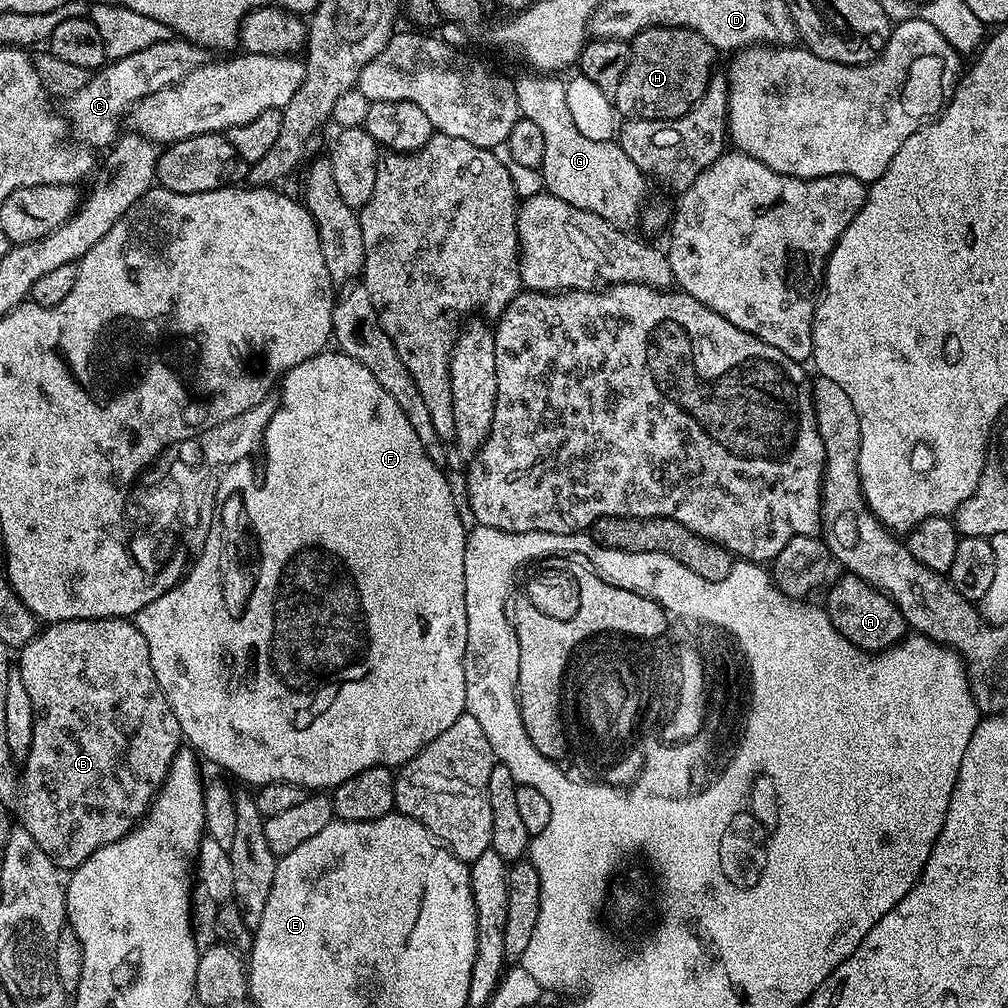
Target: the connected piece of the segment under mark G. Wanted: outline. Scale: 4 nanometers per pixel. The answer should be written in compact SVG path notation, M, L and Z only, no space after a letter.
M528 74L515 77L518 106L523 119L535 122L542 130L546 154L538 169L543 177L543 187L554 198L590 210L616 228L632 230L640 220L640 207L644 204L644 173L626 158L626 150L615 139L594 142L584 137L574 126L574 117L566 102L565 81L552 74Z

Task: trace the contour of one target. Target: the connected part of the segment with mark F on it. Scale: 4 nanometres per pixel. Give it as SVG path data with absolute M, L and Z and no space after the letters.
M325 350L314 358L291 368L282 377L282 383L278 388L279 392L277 410L268 422L268 429L264 431L266 445L268 444L268 464L263 465L262 471L268 475L268 496L272 496L272 504L276 504L276 508L280 508L280 512L272 512L272 524L276 524L276 532L272 532L272 536L264 536L264 568L260 568L260 588L256 588L256 596L252 596L252 608L248 608L248 616L244 616L244 620L240 620L240 624L236 624L236 620L228 618L225 611L214 610L216 588L208 588L208 580L192 580L192 582L186 582L186 586L180 585L179 582L173 583L168 591L163 592L157 600L150 602L142 611L136 613L134 623L136 629L142 634L142 638L146 638L146 646L150 646L150 666L154 670L154 678L158 678L158 686L162 686L168 699L168 705L178 718L181 737L205 761L208 759L210 763L225 768L229 772L229 774L227 773L229 777L237 776L238 779L245 780L244 784L248 786L259 786L270 782L290 782L302 785L305 790L331 790L337 788L342 782L346 782L346 778L354 778L354 774L358 774L362 770L371 768L399 769L415 758L426 745L434 742L434 738L438 738L438 734L442 734L442 730L450 730L450 726L454 726L454 722L458 722L458 718L465 715L466 574L464 573L464 542L466 527L464 528L463 522L460 521L460 512L456 509L456 496L452 493L447 478L444 477L445 469L434 463L430 454L426 454L422 442L418 442L418 434L414 434L414 426L410 426L410 421L406 419L406 414L402 414L398 402L394 402L394 398L390 398L390 394L386 394L386 390L382 390L378 378L374 378L374 374L370 374L370 370L366 370L366 366L362 366L362 362L350 358L339 350Z

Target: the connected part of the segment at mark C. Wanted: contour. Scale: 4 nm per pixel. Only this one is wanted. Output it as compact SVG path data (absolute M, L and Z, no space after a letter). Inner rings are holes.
M183 38L158 42L154 46L146 46L146 50L126 54L126 58L108 60L103 68L89 75L86 86L82 86L78 94L67 97L66 119L71 135L93 150L107 149L115 144L121 135L120 123L125 123L135 104L142 102L142 98L150 98L150 94L158 94L158 90L166 86L176 84L186 78L186 74L209 63L209 60L209 49L201 48L199 44L191 44Z

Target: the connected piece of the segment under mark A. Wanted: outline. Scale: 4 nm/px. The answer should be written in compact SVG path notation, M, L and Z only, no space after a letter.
M844 574L844 577L830 588L827 589L828 604L826 603L830 622L834 630L838 630L838 634L842 634L842 638L846 638L854 646L867 652L885 652L900 643L909 631L898 606L894 606L892 599L870 582L851 574Z

